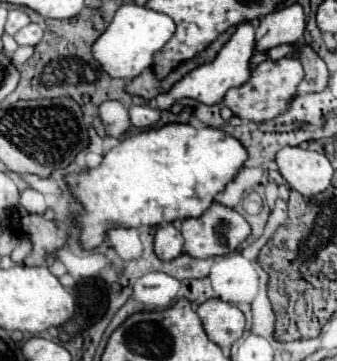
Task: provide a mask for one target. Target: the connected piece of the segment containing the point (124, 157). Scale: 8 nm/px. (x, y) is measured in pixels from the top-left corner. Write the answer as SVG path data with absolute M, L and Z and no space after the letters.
M169 123L157 129L147 129L135 135L125 137L117 147L103 155L103 163L89 173L69 175L67 181L73 183L73 193L83 203L85 211L79 217L83 225L81 243L85 249L95 249L103 243L105 231L109 227L153 227L177 221L199 217L207 207L211 207L217 193L221 193L227 183L231 183L247 161L247 149L239 139L225 133L217 127L193 127L189 123Z

